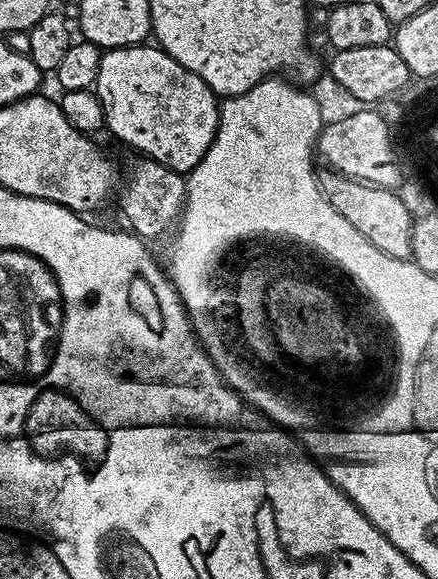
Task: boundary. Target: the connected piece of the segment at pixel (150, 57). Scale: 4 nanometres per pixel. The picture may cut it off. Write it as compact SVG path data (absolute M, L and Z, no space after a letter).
M156 45L106 50L99 61L95 90L103 105L108 134L111 133L119 142L134 147L144 158L159 161L159 165L167 169L182 173L194 171L215 141L221 116L219 96L198 75L191 73L191 69L179 65L179 61L172 59Z

